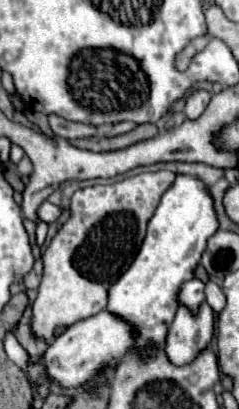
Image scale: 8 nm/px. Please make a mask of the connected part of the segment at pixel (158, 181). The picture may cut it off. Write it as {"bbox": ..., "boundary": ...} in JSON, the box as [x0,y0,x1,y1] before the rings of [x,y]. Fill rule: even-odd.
{"bbox":[31,170,175,342],"boundary":[[[161,170],[161,172],[143,172],[131,178],[125,178],[117,184],[97,184],[89,188],[81,188],[73,194],[71,206],[69,206],[69,220],[61,226],[61,230],[55,234],[47,250],[43,252],[43,278],[37,288],[37,298],[31,304],[31,332],[37,340],[49,342],[55,334],[53,330],[61,326],[71,326],[79,320],[85,320],[89,316],[95,316],[107,306],[107,290],[109,286],[129,268],[135,254],[139,252],[139,246],[145,238],[147,222],[153,216],[153,212],[159,206],[161,196],[165,190],[171,188],[175,182],[175,174]]]}

